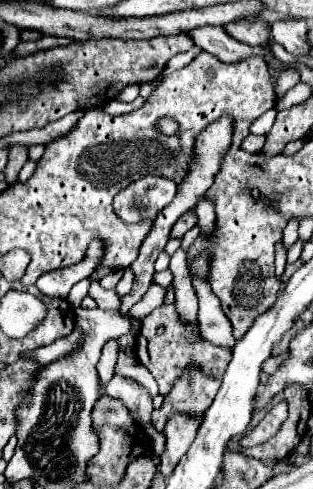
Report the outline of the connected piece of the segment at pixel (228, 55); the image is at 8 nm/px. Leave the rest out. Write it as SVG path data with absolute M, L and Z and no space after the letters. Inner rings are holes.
M197 27L197 31L187 31L187 35L203 51L213 53L217 59L221 59L225 63L235 63L235 61L247 59L251 55L265 57L265 49L249 47L245 43L237 43L221 27Z

